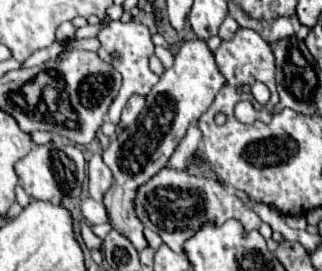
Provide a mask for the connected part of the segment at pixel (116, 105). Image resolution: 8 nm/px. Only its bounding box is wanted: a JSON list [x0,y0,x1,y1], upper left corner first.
[97,20,158,124]

